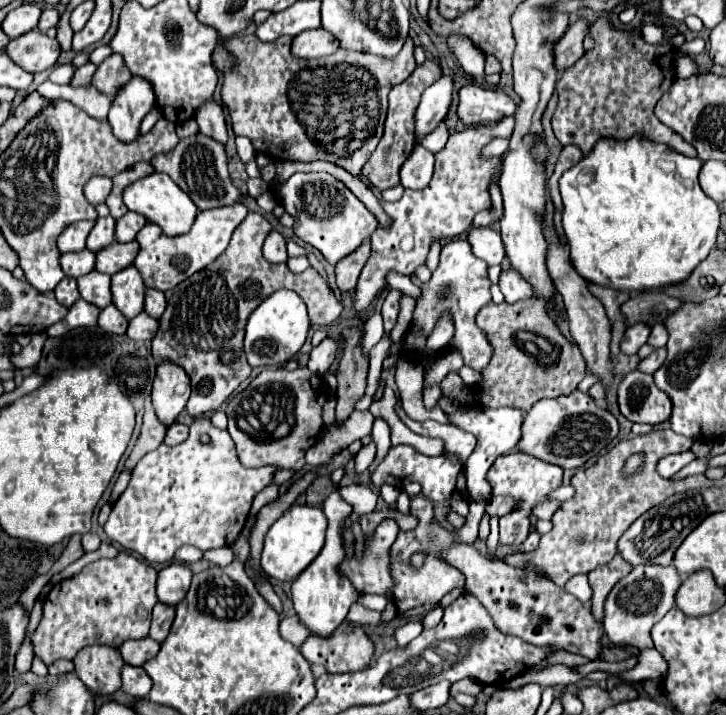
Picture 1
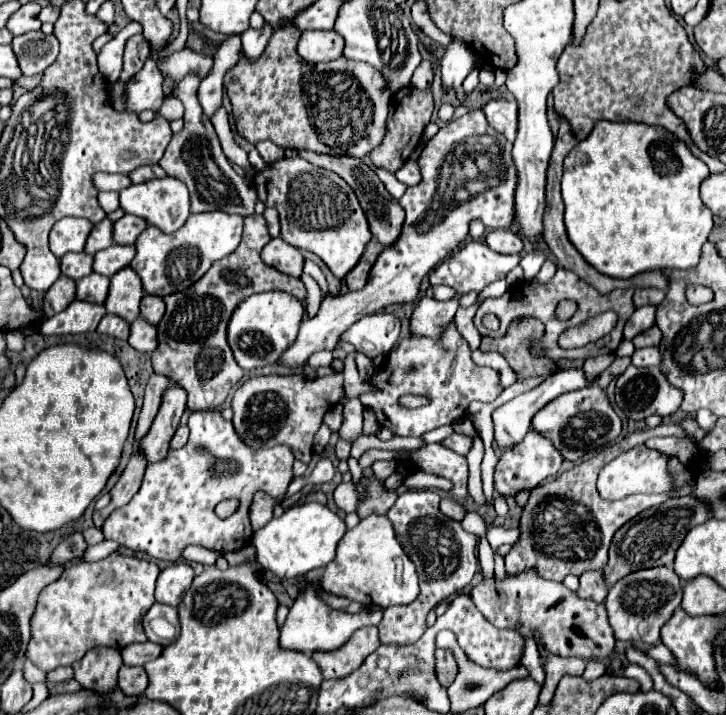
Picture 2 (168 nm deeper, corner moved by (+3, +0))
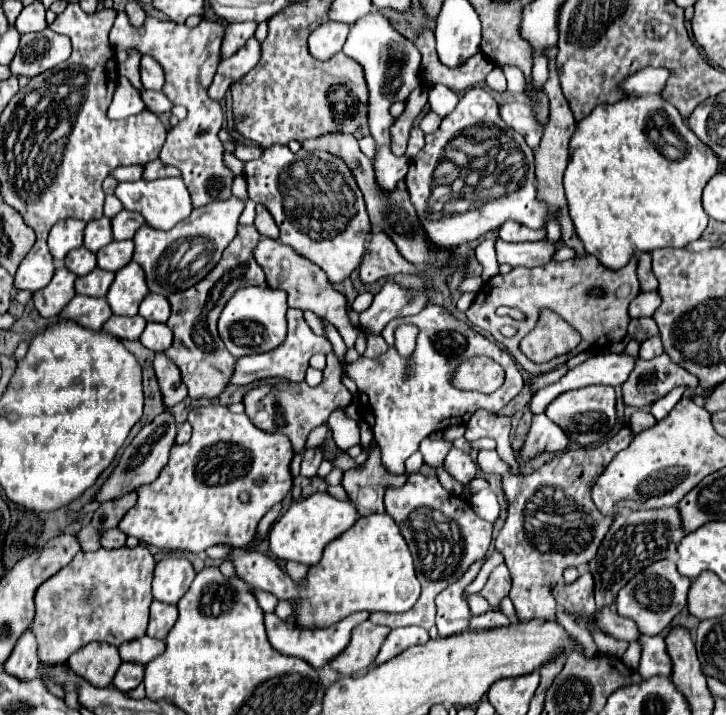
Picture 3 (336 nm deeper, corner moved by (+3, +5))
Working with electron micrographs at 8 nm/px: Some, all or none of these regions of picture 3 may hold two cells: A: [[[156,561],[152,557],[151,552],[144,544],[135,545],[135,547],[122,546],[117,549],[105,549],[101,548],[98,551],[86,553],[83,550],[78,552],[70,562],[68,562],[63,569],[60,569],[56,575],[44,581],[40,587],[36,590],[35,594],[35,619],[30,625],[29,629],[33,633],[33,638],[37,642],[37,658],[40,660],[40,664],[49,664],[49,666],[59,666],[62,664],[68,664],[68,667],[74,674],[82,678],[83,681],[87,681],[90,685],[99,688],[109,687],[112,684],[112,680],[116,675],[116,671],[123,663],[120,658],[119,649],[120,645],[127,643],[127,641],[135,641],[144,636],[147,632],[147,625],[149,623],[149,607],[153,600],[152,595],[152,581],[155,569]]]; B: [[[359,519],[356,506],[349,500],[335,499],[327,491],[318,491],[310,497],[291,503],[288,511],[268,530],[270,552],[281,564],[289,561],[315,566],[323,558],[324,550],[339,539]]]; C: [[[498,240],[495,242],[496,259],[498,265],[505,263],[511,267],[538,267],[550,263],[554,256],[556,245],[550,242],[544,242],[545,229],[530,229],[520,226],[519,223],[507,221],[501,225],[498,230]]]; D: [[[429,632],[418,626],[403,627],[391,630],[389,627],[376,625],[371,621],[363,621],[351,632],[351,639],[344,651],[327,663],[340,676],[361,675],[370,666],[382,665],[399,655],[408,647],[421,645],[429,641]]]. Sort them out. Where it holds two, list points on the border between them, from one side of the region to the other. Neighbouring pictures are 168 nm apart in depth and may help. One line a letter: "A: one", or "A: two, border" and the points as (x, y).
A: two, border (117, 647), (108, 642), (95, 640), (87, 642), (66, 661), (67, 663)
B: one
C: two, border (498, 238), (510, 242), (542, 240)
D: two, border (391, 630), (381, 644), (372, 662), (373, 665)

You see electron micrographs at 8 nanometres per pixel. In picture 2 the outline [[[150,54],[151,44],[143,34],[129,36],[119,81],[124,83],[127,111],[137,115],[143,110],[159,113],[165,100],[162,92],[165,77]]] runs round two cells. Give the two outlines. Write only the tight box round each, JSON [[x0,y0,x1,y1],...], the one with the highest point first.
[[119,34,151,82],[124,57,165,115]]

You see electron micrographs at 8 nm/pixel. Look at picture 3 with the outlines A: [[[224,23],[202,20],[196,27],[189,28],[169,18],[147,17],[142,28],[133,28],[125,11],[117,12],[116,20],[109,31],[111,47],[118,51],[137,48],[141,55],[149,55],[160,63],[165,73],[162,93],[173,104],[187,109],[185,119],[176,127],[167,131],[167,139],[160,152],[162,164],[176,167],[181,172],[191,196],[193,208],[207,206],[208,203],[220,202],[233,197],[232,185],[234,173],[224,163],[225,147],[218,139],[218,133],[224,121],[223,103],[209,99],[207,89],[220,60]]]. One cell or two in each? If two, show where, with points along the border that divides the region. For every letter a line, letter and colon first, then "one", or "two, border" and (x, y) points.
A: one

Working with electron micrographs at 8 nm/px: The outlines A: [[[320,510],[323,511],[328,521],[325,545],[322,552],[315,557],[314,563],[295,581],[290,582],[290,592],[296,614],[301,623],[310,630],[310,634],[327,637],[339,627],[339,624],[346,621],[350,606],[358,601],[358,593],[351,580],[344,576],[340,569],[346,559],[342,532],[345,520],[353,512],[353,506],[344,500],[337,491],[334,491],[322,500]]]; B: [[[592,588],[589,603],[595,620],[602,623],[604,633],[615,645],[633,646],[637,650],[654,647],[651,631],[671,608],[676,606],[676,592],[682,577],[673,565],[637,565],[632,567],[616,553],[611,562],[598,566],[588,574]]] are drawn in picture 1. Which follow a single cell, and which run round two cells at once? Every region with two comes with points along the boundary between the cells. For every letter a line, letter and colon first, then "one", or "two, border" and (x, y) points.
A: one
B: two, border (632, 567), (610, 589), (604, 599), (602, 622)

